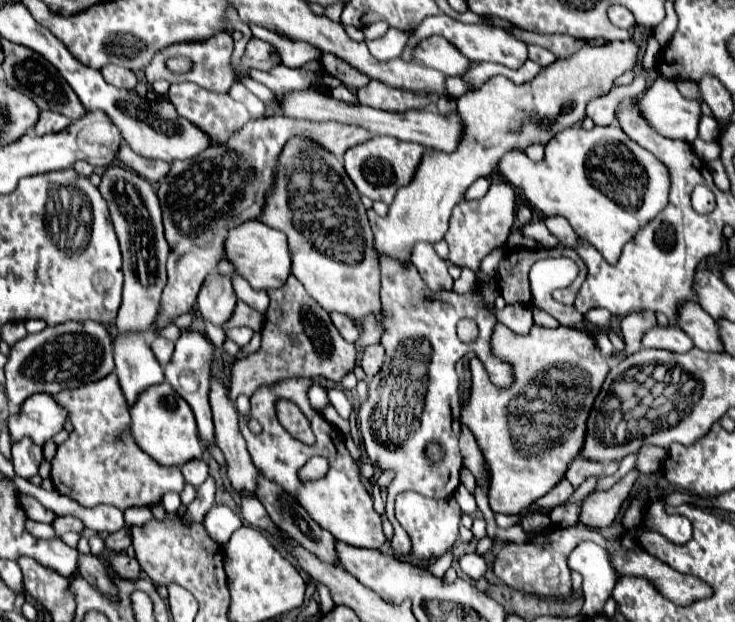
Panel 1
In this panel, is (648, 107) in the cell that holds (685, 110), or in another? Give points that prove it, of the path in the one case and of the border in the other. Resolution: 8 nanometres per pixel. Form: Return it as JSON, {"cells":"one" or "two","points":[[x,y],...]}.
{"cells":"one","points":[[667,110]]}

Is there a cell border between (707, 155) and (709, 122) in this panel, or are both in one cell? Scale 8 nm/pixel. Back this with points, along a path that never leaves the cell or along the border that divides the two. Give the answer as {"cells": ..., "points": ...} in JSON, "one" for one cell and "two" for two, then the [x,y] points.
{"cells":"two","points":[[697,138],[709,142],[717,141]]}

